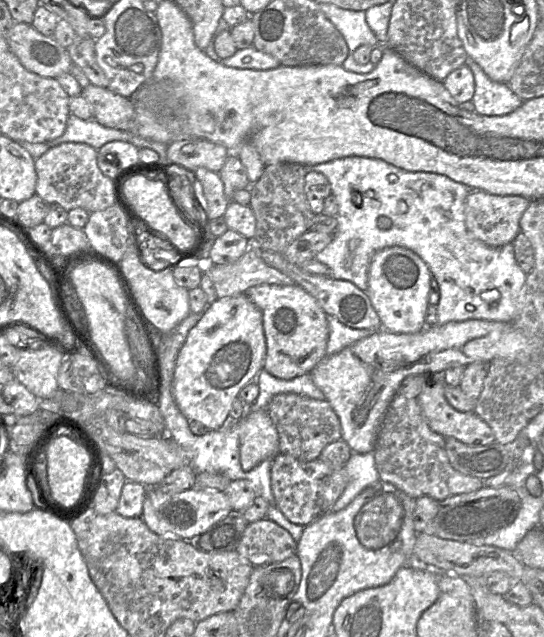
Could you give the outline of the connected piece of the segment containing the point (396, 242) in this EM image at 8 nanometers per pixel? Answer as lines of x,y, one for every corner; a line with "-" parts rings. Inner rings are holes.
352,156
304,167
306,173
315,171
327,178
331,195
338,204
334,238
314,258
329,268
330,277
350,281
366,292
369,266
375,253
389,247
402,247
413,251
426,263
439,285
439,325
470,319
513,322
520,315
519,295
526,283
527,274
516,262
513,243
491,247
468,232
465,200
472,188
445,175
408,172
383,160
367,157
-
467,287
473,291
467,292

